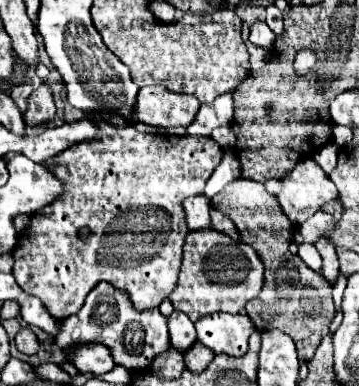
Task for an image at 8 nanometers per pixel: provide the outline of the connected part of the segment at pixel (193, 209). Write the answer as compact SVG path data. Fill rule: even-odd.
M191 196L183 202L183 208L185 208L185 214L187 214L187 226L189 230L203 230L203 228L209 228L209 222L211 222L211 216L209 216L209 210L211 210L211 200L207 196Z

